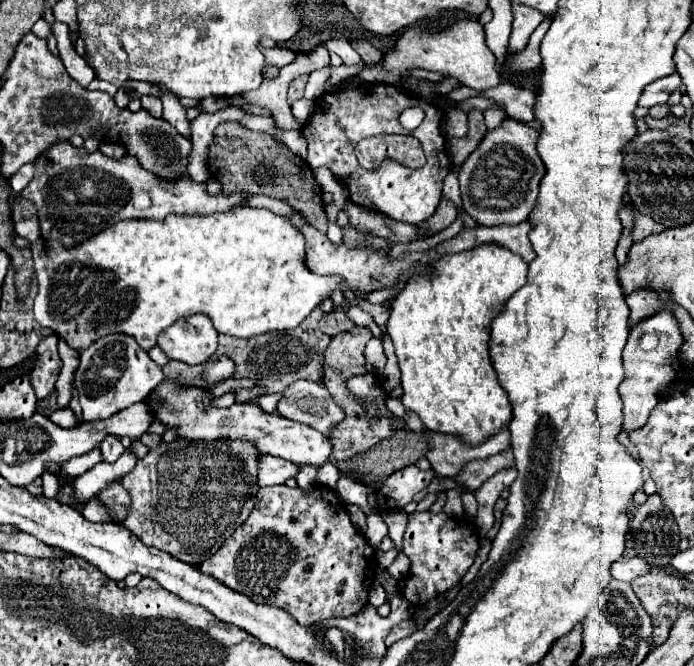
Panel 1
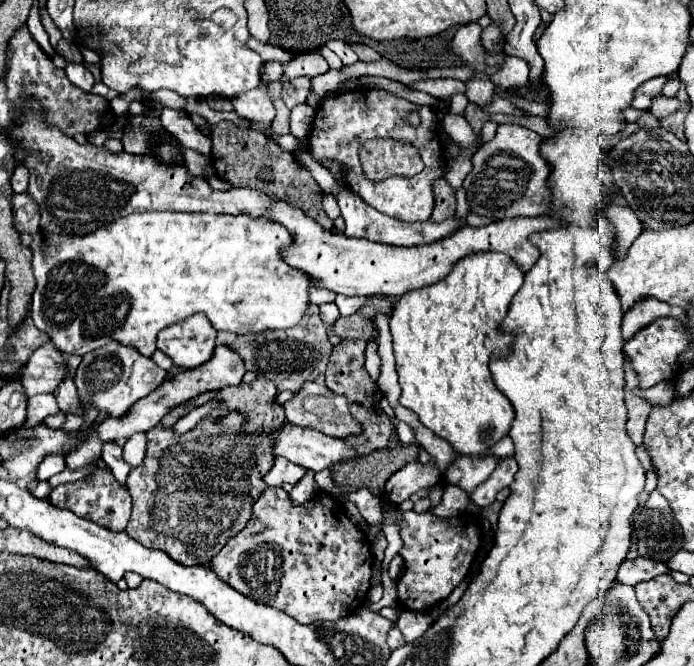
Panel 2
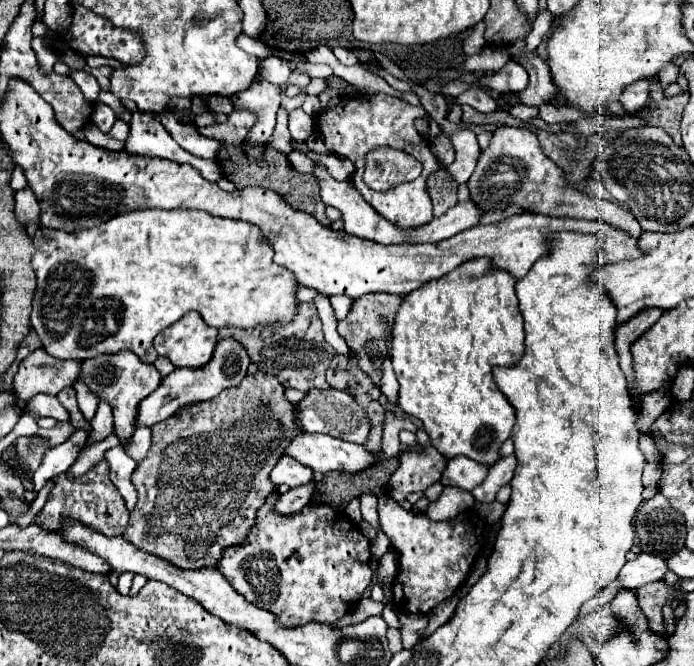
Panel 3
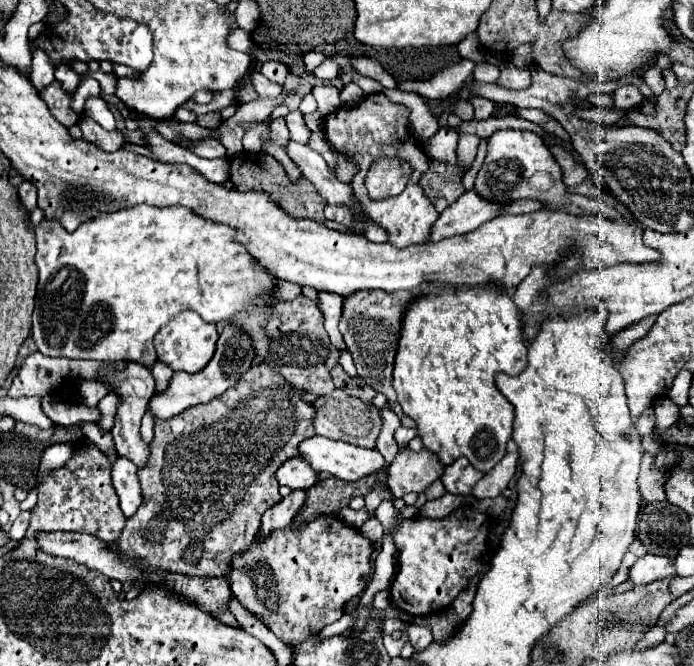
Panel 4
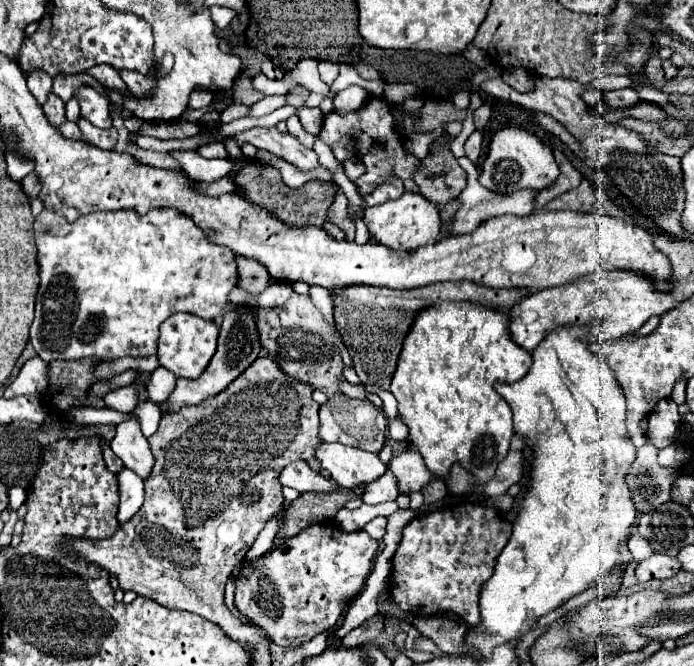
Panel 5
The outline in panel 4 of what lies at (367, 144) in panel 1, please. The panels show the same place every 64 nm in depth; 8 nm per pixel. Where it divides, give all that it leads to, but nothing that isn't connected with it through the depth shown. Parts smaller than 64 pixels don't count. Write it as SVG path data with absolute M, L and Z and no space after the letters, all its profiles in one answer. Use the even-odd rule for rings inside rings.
M379 158L368 171L365 181L370 198L388 198L396 196L406 188L410 180L408 164L402 164L400 158Z

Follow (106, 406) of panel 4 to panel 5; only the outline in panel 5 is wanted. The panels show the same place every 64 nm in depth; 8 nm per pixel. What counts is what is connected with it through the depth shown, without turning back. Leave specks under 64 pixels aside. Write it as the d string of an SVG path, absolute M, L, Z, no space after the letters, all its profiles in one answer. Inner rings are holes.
M124 386L124 388L118 388L110 394L104 396L108 408L112 410L118 410L118 412L132 412L132 408L136 408L136 386Z

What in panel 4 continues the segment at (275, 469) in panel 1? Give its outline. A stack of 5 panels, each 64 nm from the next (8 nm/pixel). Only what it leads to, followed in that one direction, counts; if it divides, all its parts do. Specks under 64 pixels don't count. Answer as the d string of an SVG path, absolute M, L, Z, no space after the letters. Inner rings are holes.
M292 458L276 472L276 480L292 490L308 490L320 482L318 474L304 458Z

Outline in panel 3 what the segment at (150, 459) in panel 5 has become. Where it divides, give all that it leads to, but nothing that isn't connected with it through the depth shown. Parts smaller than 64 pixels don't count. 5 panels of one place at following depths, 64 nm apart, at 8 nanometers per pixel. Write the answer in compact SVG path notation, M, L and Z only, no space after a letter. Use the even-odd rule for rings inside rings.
M118 352L108 356L96 356L92 360L82 362L82 376L80 380L100 396L100 400L106 400L114 410L114 434L118 436L120 444L126 446L128 440L132 440L132 434L136 430L136 416L138 406L144 396L152 394L160 386L160 374L152 364L144 364L138 360L132 352Z

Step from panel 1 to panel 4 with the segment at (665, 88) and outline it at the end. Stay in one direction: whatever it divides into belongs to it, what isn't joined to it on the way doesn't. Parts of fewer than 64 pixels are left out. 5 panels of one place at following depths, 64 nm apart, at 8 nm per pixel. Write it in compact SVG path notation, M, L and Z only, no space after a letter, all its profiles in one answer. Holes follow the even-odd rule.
M622 86L612 94L612 98L614 98L614 108L622 112L630 112L644 102L644 96L636 86Z

